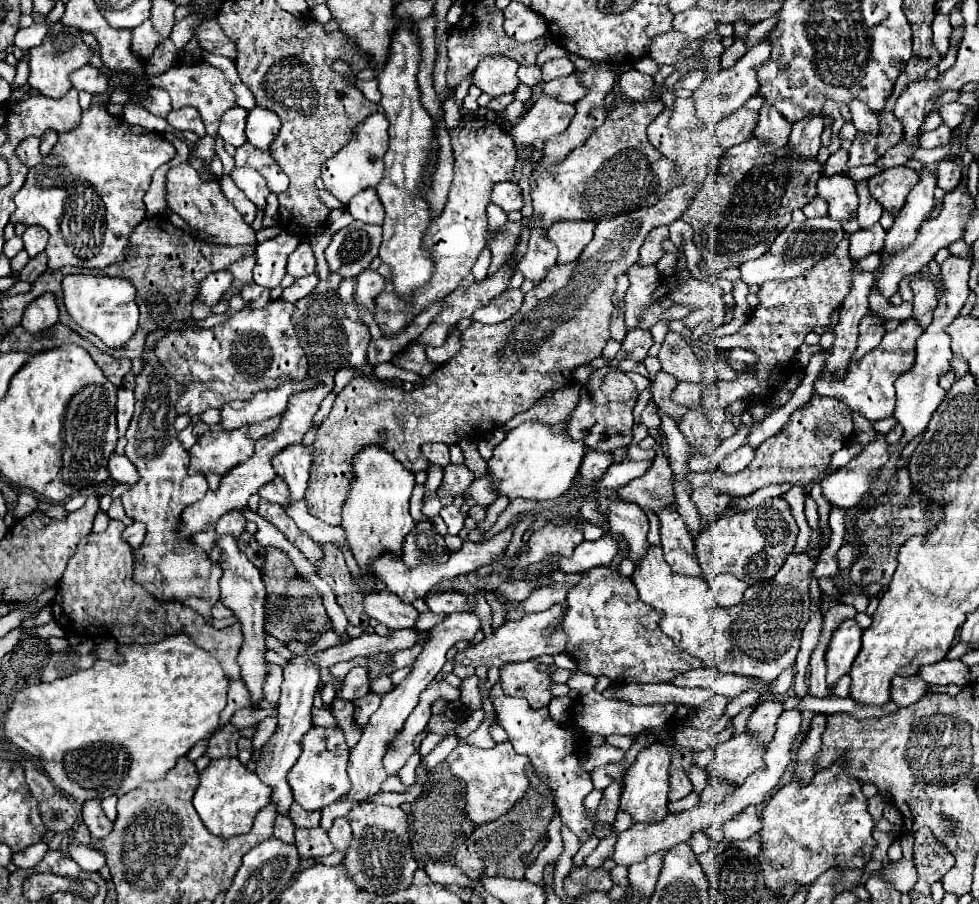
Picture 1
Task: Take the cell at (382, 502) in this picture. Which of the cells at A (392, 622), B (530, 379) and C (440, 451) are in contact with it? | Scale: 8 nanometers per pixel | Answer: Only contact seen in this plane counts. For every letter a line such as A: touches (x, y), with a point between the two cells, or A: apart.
A: touches (370, 591)
B: touches (352, 473)
C: apart

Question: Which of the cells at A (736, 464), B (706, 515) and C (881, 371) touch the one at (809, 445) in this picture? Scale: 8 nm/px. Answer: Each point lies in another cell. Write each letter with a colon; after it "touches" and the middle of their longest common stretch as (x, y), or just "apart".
A: touches (738, 471)
B: touches (713, 490)
C: touches (837, 399)

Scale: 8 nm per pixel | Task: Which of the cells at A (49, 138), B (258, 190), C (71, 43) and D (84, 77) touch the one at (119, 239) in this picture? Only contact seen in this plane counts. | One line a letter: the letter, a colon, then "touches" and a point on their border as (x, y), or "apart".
A: touches (52, 147)
B: apart
C: touches (89, 45)
D: touches (104, 75)

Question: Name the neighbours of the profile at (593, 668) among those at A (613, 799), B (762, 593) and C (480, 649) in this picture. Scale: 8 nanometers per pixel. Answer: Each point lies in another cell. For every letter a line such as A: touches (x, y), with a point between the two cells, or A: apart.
A: apart
B: touches (659, 622)
C: touches (563, 628)

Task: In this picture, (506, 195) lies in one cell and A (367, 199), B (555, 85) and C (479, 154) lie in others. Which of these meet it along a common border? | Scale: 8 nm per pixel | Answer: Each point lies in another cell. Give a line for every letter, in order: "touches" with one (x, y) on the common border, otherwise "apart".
A: apart
B: apart
C: touches (493, 186)

